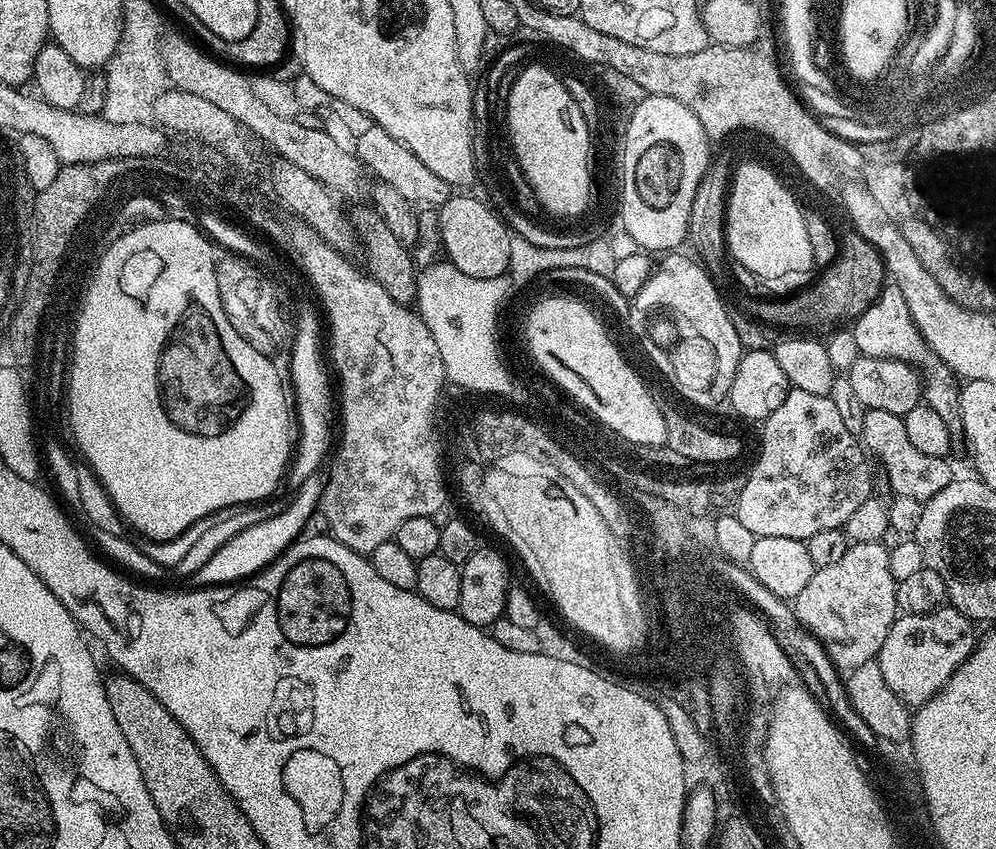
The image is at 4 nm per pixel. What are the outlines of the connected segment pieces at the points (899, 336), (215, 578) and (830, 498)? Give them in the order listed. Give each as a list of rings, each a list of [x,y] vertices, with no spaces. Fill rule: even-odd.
[[[885,283],[879,298],[861,316],[856,317],[851,331],[862,356],[901,360],[919,370],[922,373],[923,403],[929,404],[942,417],[953,434],[963,433],[964,426],[960,421],[961,385],[958,377],[935,356],[922,338],[918,326],[914,326],[914,318],[910,318],[910,310],[902,298],[902,290],[898,290],[896,284]]]
[[[323,475],[308,476],[281,512],[234,534],[230,542],[214,550],[210,559],[197,572],[192,573],[191,583],[194,582],[193,585],[196,586],[232,586],[247,580],[249,576],[255,576],[263,568],[273,564],[289,546],[301,539],[302,533],[307,529],[310,514],[316,512],[319,496],[324,492],[324,482]]]
[[[792,388],[786,394],[786,402],[782,402],[782,406],[763,421],[762,428],[764,433],[760,432],[758,436],[762,446],[760,464],[746,479],[734,513],[734,519],[749,537],[794,538],[806,542],[821,530],[843,528],[855,508],[873,495],[869,457],[861,441],[846,430],[831,395],[819,396]]]

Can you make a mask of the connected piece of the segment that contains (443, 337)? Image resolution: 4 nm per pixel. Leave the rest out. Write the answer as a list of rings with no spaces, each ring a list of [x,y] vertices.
[[[437,262],[429,268],[423,269],[416,278],[415,307],[418,314],[426,322],[430,334],[434,334],[434,343],[438,345],[438,354],[442,354],[442,366],[445,377],[452,380],[460,388],[469,388],[472,392],[485,392],[488,398],[500,398],[500,388],[508,388],[508,376],[501,371],[497,363],[496,353],[502,350],[494,336],[500,316],[500,303],[510,289],[510,280],[507,275],[496,278],[470,278],[470,274],[462,274],[451,262]]]

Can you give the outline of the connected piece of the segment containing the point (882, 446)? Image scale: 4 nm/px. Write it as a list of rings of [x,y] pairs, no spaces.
[[[868,409],[866,422],[862,422],[862,434],[859,439],[870,453],[871,459],[884,467],[884,476],[896,496],[904,500],[923,502],[934,498],[938,490],[946,490],[954,478],[954,472],[945,458],[930,458],[930,454],[921,454],[906,435],[904,417],[890,414],[886,410]]]

